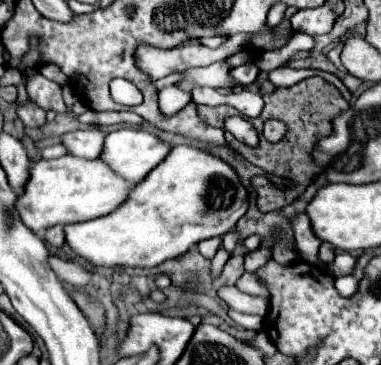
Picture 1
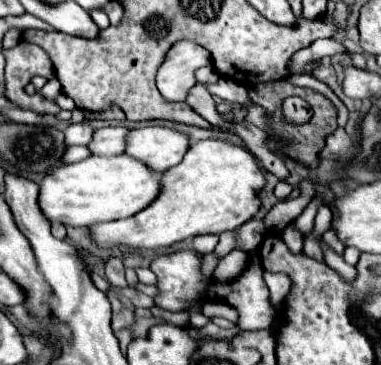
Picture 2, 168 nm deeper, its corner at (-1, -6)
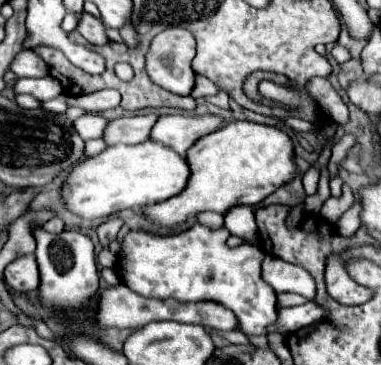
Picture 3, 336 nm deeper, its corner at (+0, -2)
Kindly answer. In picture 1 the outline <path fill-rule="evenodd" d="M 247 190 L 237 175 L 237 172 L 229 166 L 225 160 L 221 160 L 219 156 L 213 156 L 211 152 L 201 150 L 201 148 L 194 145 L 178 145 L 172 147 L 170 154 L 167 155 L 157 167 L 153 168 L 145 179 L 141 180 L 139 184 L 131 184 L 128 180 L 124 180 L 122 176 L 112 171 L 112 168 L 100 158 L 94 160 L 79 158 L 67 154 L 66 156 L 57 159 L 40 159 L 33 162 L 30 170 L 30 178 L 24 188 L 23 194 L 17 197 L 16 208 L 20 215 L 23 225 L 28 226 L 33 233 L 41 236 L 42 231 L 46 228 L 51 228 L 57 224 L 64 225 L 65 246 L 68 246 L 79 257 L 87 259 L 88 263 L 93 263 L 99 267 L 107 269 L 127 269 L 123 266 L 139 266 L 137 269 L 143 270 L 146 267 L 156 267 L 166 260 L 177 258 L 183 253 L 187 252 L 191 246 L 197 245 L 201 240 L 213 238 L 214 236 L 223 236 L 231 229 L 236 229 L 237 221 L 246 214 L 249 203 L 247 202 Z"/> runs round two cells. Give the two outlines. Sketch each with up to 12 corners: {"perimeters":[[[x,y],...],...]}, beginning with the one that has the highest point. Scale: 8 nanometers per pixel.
{"perimeters":[[[194,145],[111,214],[64,225],[107,269],[156,267],[236,229],[247,190]],[[100,158],[33,162],[16,208],[41,236],[107,216],[134,184]]]}

